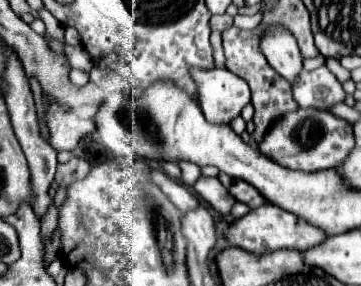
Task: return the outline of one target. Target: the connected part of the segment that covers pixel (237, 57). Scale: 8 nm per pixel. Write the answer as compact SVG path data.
M231 26L229 30L223 32L223 48L225 48L225 58L227 58L227 70L235 72L237 76L241 76L249 88L251 88L251 104L255 106L255 132L253 132L253 140L261 142L265 132L287 112L297 110L297 102L293 102L293 94L291 94L291 84L279 76L269 62L265 60L265 56L261 56L261 48L257 48L257 44L261 42L261 28L257 26L255 30L239 30L235 26Z

